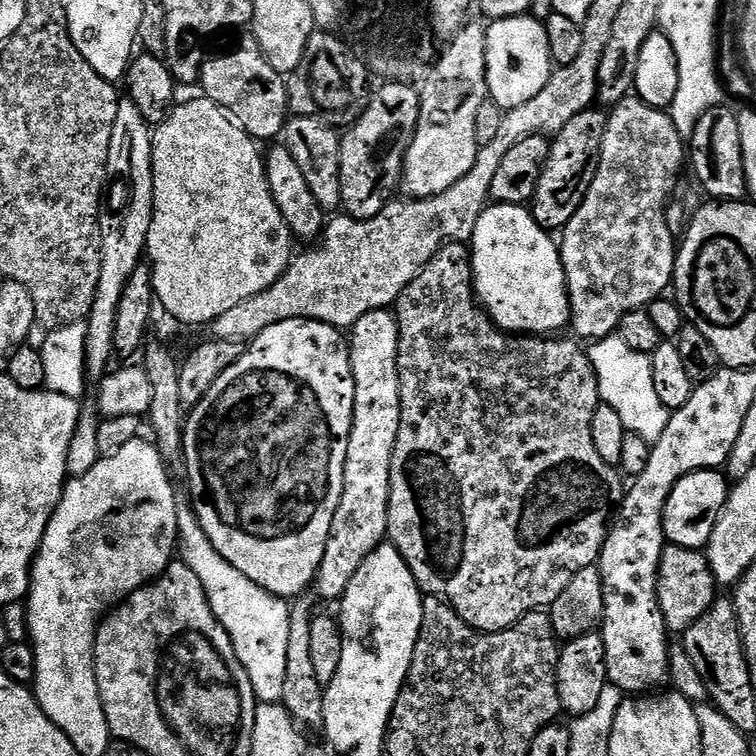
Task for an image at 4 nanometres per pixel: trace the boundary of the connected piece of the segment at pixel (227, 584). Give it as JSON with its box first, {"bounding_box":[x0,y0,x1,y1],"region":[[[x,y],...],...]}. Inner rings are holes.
{"bounding_box":[176,498,290,704],"region":[[[180,498],[176,502],[176,538],[178,541],[178,556],[194,574],[198,574],[198,582],[202,582],[202,590],[206,590],[206,598],[226,634],[230,634],[230,642],[234,642],[236,660],[242,662],[244,672],[250,674],[250,683],[254,685],[254,694],[260,704],[279,704],[282,698],[282,688],[286,683],[286,645],[290,639],[290,604],[287,599],[270,594],[258,582],[250,582],[242,570],[230,566],[222,554],[210,542],[206,530],[202,530],[196,509],[187,499]]]}

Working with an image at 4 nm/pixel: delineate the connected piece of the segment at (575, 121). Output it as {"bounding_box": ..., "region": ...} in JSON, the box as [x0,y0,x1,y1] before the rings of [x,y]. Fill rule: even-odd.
{"bounding_box":[530,107,608,230],"region":[[[599,107],[587,108],[582,114],[574,114],[566,126],[557,132],[548,149],[548,160],[542,170],[542,178],[538,178],[536,193],[530,201],[532,217],[545,230],[563,230],[574,218],[578,206],[586,198],[590,190],[590,182],[594,182],[594,174],[598,170],[602,138],[606,134],[608,117]]]}

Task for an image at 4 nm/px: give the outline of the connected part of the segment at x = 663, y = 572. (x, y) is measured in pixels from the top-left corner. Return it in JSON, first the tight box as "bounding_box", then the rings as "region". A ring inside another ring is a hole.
{"bounding_box":[656,544,718,634],"region":[[[668,544],[664,549],[656,575],[656,601],[662,610],[664,625],[669,633],[683,634],[718,598],[718,585],[707,555],[695,548]]]}

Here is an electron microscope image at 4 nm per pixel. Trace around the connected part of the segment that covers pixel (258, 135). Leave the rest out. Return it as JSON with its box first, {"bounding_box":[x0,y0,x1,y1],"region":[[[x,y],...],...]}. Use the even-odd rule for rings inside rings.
{"bounding_box":[198,34,290,142],"region":[[[251,34],[245,36],[240,48],[226,53],[225,56],[216,56],[213,60],[212,57],[205,59],[200,66],[198,84],[199,87],[204,87],[203,95],[212,100],[219,108],[224,109],[253,140],[263,142],[263,140],[272,140],[275,136],[277,139],[283,133],[284,125],[290,119],[288,86],[285,77],[280,76],[278,70],[274,70],[274,66],[270,66],[270,62],[266,62],[255,36]]]}

